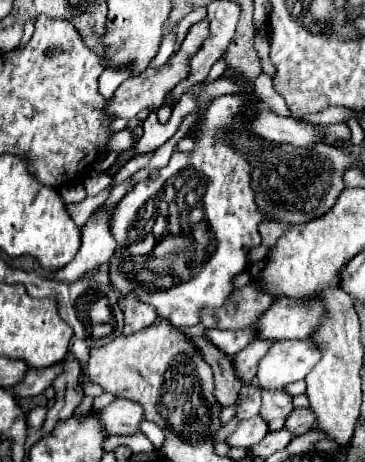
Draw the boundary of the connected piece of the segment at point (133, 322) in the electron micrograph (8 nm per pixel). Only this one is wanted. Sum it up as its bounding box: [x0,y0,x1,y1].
[120,294,156,336]

